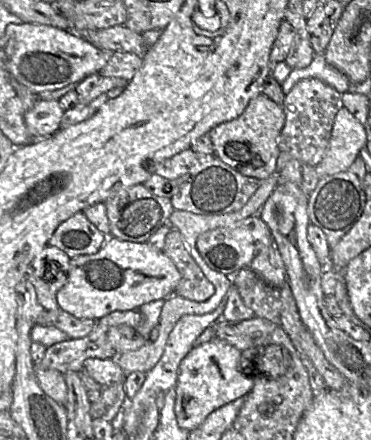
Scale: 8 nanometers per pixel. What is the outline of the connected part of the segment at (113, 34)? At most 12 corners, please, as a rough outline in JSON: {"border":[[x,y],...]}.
{"border":[[126,25],[88,31],[84,38],[108,53],[143,57],[142,34]]}

